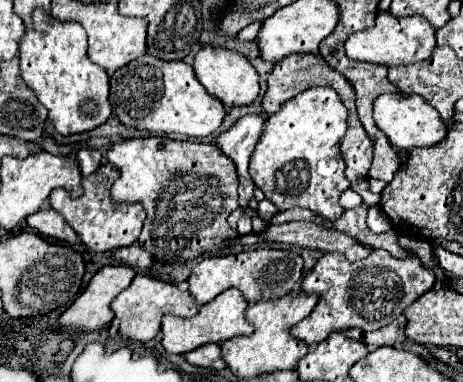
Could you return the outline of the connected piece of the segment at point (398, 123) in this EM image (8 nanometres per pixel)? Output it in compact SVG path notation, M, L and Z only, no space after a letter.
M381 94L373 102L373 120L377 128L389 138L389 144L395 150L413 150L413 148L427 148L441 142L447 136L447 126L439 118L439 112L417 94Z

